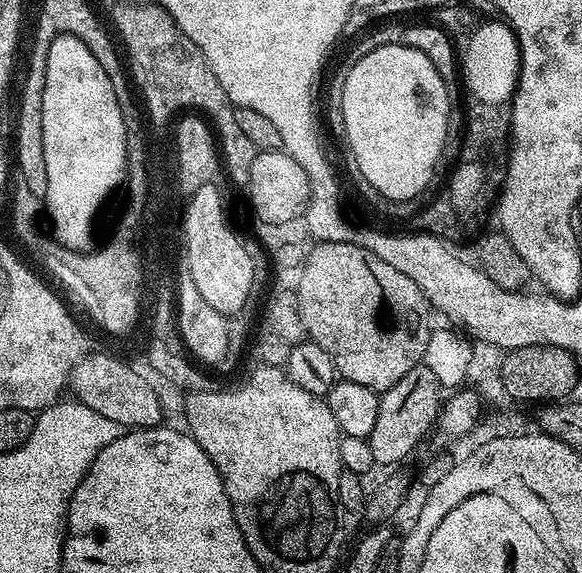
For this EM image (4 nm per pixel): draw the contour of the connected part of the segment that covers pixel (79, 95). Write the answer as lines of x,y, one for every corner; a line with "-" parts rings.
58,34
47,44
47,64
41,67
45,75
43,153
48,178
45,215
51,218
53,235
59,243
83,253
92,246
91,222
103,198
124,182
129,123
122,119
121,106
105,69
85,42
73,35

